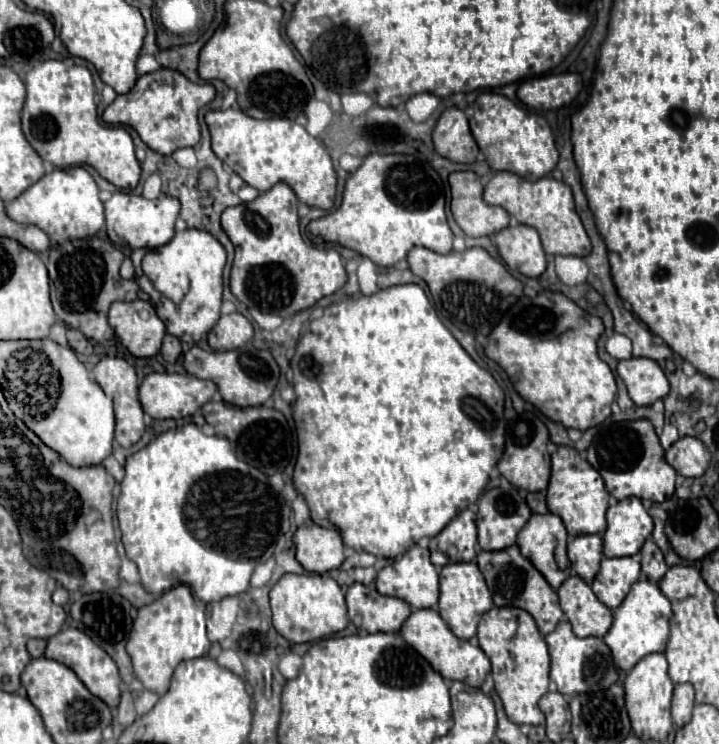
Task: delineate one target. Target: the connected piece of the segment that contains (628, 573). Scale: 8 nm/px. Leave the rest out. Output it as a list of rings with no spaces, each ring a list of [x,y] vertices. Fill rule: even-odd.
[[[635,556],[603,558],[591,588],[605,606],[615,610],[625,600],[629,588],[639,580],[639,574],[641,574],[641,564],[639,558]]]

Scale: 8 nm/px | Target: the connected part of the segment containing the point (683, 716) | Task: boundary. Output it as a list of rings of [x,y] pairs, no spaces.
[[[677,684],[671,702],[671,716],[677,726],[685,726],[691,720],[691,710],[695,706],[693,686],[691,684]]]

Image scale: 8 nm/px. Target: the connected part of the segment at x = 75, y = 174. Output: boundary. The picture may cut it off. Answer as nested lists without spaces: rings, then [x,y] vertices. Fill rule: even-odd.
[[[63,168],[45,174],[39,182],[29,186],[21,196],[7,204],[7,216],[19,224],[33,224],[39,226],[45,234],[57,234],[63,240],[71,238],[87,238],[95,236],[97,230],[103,226],[103,202],[99,200],[99,190],[93,176],[81,168]]]

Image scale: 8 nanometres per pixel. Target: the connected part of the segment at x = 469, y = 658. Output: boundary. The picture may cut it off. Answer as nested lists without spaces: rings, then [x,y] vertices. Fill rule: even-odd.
[[[431,608],[413,610],[401,628],[401,636],[447,680],[459,680],[473,688],[481,688],[487,674],[491,672],[491,662],[487,654],[479,646],[471,646],[467,640],[459,640],[457,636],[453,636],[443,618]]]

